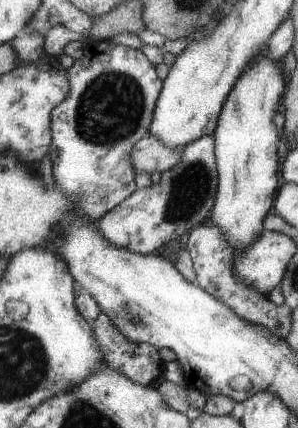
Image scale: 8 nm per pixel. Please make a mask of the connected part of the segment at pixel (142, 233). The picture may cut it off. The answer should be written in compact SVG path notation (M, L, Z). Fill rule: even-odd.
M214 134L184 146L181 163L160 174L160 180L135 190L123 203L101 218L99 229L114 246L138 254L155 254L178 237L187 237L197 226L208 222L218 196L220 175Z

